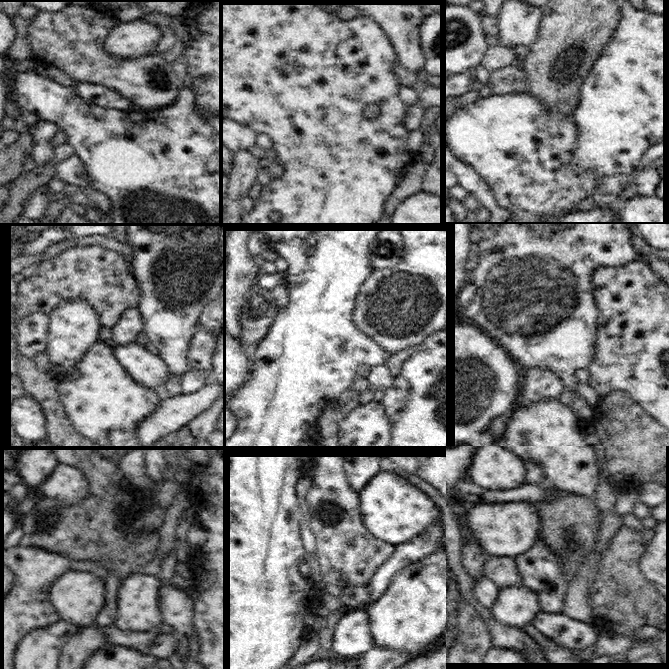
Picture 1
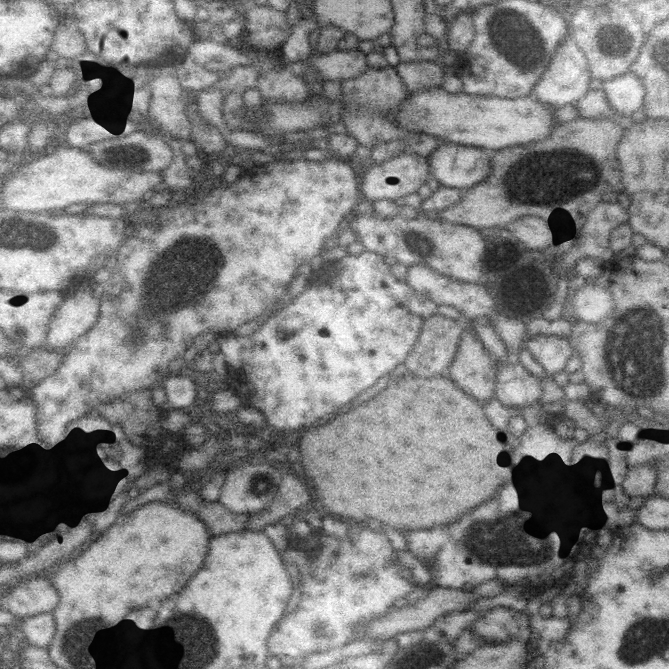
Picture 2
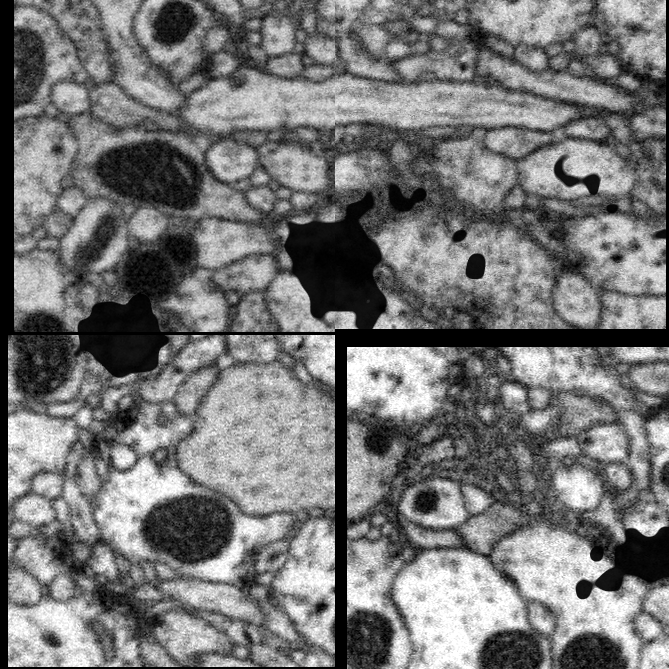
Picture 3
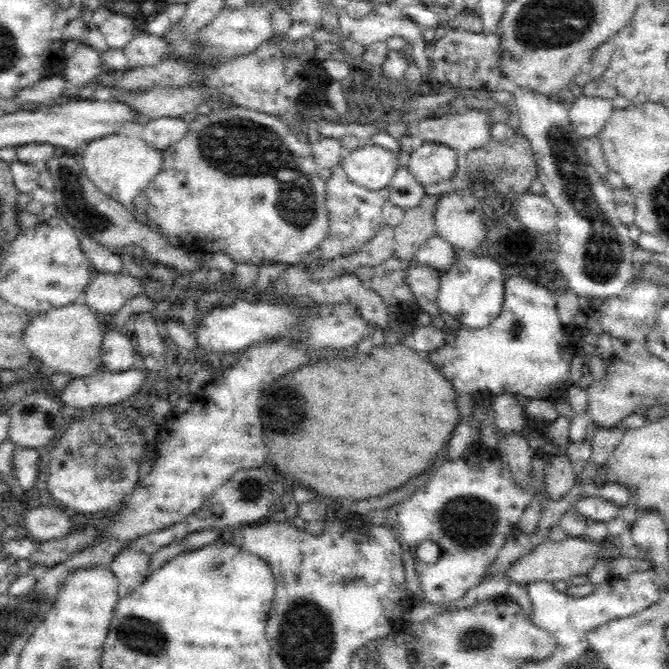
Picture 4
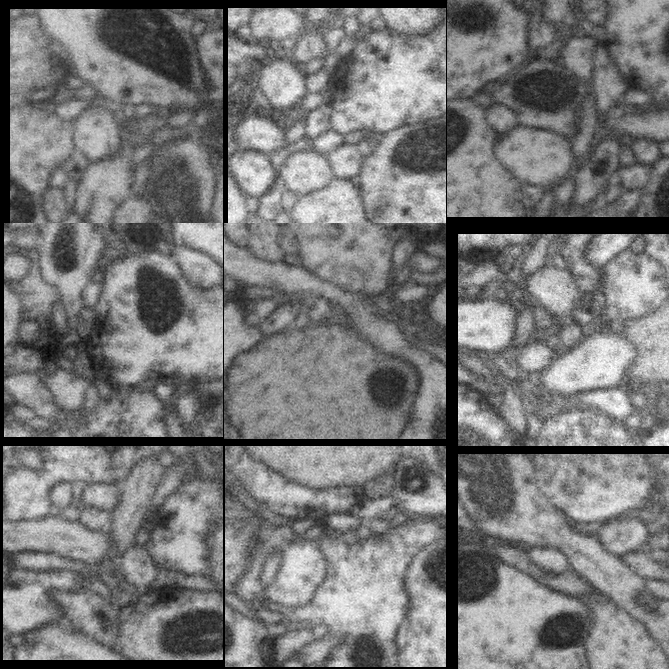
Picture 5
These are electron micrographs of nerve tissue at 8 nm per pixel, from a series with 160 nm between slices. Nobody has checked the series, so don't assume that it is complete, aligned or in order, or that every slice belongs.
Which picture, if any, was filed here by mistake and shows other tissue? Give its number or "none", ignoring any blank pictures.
1

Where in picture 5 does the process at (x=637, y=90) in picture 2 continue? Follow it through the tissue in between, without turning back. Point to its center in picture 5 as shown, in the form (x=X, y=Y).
(x=95, y=131)

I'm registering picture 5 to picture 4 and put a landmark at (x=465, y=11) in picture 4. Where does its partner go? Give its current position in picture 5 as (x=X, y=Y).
(x=212, y=19)

